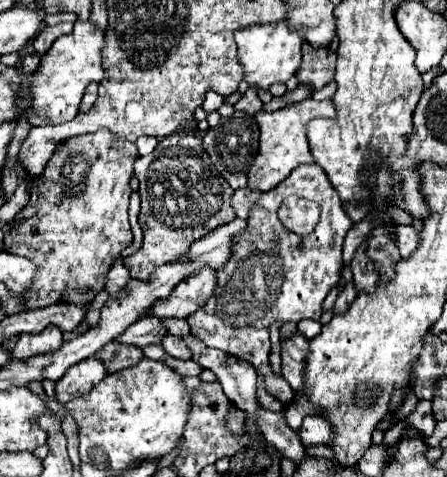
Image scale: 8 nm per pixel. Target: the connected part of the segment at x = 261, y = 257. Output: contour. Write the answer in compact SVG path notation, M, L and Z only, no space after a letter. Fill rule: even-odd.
M304 164L296 167L278 187L260 195L246 223L246 229L234 235L228 263L216 271L216 289L212 297L186 321L192 327L190 333L206 347L220 349L250 363L256 373L264 377L266 391L286 405L292 401L294 391L284 379L272 373L268 361L268 325L274 319L294 323L302 319L320 319L326 295L336 283L340 283L344 235L352 227L352 221L344 213L342 201L328 183L328 177L320 165ZM290 195L312 199L320 205L320 221L314 233L298 237L282 227L278 207L282 199Z

